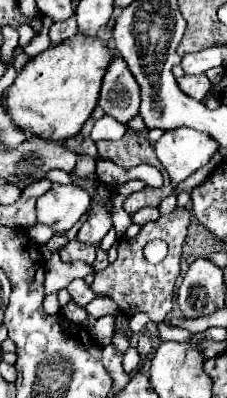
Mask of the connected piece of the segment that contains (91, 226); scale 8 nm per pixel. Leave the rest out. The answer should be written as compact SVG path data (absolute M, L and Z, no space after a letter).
M108 200L106 204L98 204L92 208L90 218L86 220L86 224L78 230L76 240L82 244L94 244L98 246L100 240L106 236L106 232L112 228L112 220L110 220L110 206L112 202Z

